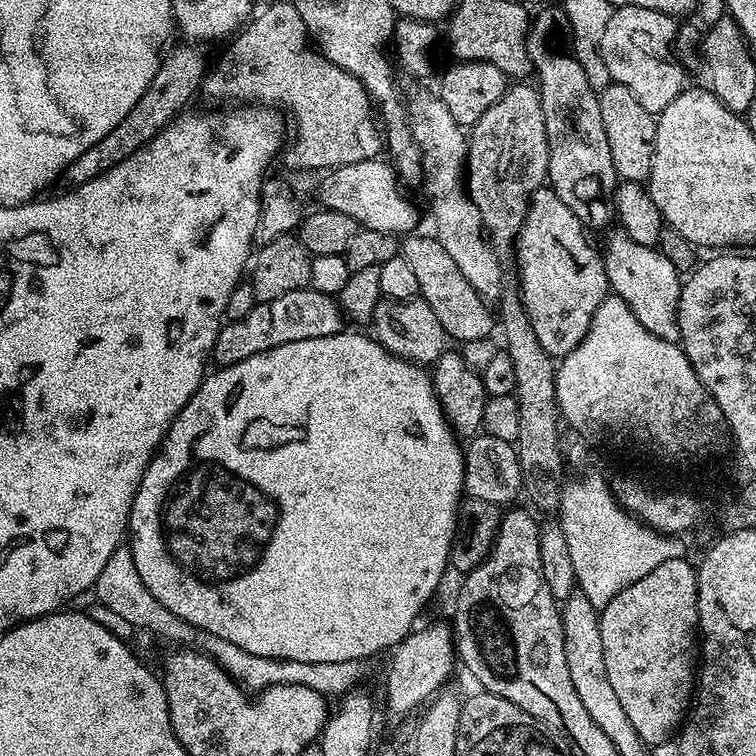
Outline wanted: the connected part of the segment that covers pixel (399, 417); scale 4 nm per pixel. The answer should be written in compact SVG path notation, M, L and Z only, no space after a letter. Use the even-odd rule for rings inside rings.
M345 330L327 336L326 338L306 338L302 342L286 342L286 346L274 346L265 352L254 354L250 358L242 358L242 362L225 364L217 367L216 373L205 375L204 380L198 386L196 393L182 406L182 410L164 435L164 441L156 450L156 455L148 463L144 471L142 482L134 494L132 509L128 515L127 539L134 556L134 565L138 568L140 578L146 584L146 588L162 604L166 610L176 615L180 620L185 620L193 625L196 630L218 635L226 642L232 642L250 654L262 658L293 660L294 662L350 662L351 660L368 660L375 652L387 653L389 650L401 644L409 632L413 631L416 619L424 608L424 603L435 594L444 580L444 571L449 571L450 557L452 554L452 540L456 536L456 517L460 515L460 505L464 490L464 448L447 416L444 415L444 407L436 397L436 391L432 385L432 377L421 365L411 364L408 360L398 358L392 352L387 352L371 335L363 336L363 331Z

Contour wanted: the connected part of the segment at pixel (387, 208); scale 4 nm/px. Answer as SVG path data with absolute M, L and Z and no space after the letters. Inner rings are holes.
M385 159L350 162L341 168L333 168L327 173L328 181L320 188L319 203L330 210L338 210L342 214L350 214L360 228L369 228L379 232L408 234L417 227L418 216L412 209L410 201L404 197L401 181L394 171L393 165Z

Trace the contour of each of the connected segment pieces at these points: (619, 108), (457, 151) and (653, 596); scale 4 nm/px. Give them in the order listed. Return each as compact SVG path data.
M607 84L605 88L599 89L598 95L602 126L606 126L606 142L610 142L610 158L614 162L617 177L621 181L647 181L654 158L657 117L621 84Z
M416 92L406 100L406 115L412 129L412 140L420 151L420 166L422 169L422 185L424 184L424 196L428 199L428 217L423 217L423 235L433 236L438 242L442 242L446 254L456 263L458 270L466 277L466 282L474 286L474 290L485 302L496 302L500 299L502 283L505 281L502 263L492 252L488 238L485 235L482 218L479 217L478 206L474 204L466 191L466 161L468 158L468 136L465 129L458 122L454 122L454 114L446 110L439 95L428 92Z
M688 558L667 560L599 609L606 675L645 746L667 744L677 735L694 696L700 622L696 574Z

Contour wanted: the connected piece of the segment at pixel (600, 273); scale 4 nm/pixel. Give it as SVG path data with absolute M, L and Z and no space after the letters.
M543 186L533 193L524 225L514 244L514 264L520 267L518 289L523 297L530 325L533 326L542 350L553 358L569 356L584 341L594 318L594 310L598 310L598 306L610 292L601 253L592 249L587 234L589 235L585 225L581 224L574 210L570 210L570 206L566 206L566 202L558 198L551 186Z

